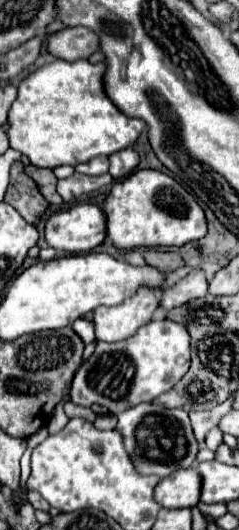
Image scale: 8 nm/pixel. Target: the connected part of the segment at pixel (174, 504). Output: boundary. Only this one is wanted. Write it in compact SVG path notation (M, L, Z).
M193 467L175 471L169 479L161 479L155 487L153 497L165 509L181 509L193 507L199 503L201 479Z

